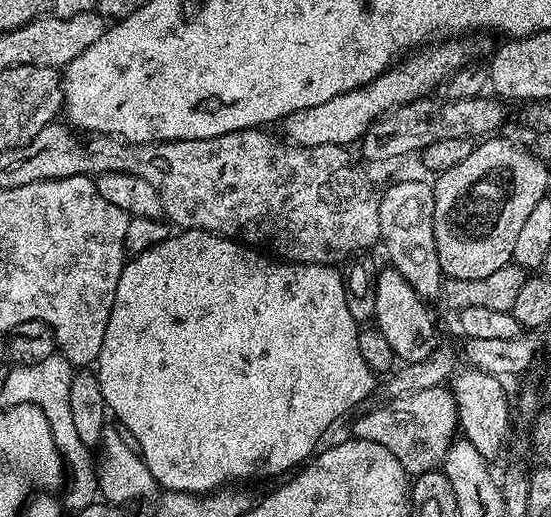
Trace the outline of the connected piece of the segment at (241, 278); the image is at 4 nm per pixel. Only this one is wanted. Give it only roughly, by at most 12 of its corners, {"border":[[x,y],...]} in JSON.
{"border":[[182,229],[96,376],[163,492],[291,472],[376,389],[334,265]]}

